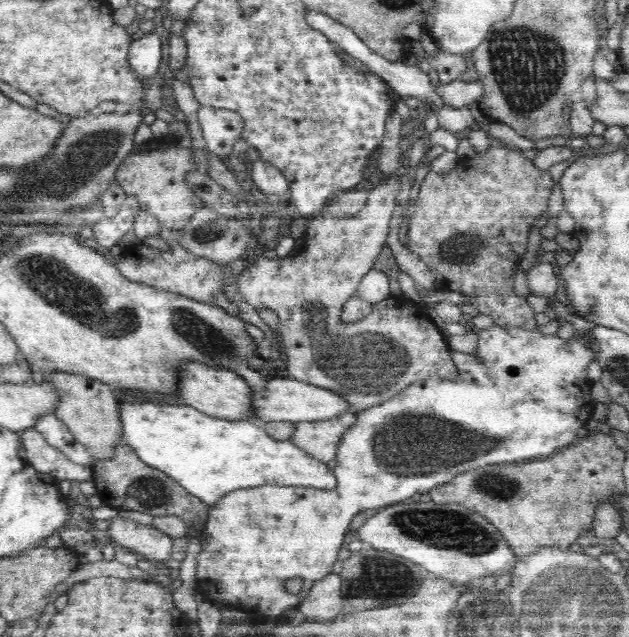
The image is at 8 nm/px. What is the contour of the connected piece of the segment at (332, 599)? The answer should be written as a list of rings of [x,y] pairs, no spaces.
[[[334,573],[314,582],[308,595],[300,602],[300,611],[308,621],[330,621],[342,614],[344,600],[340,583],[342,578]]]

